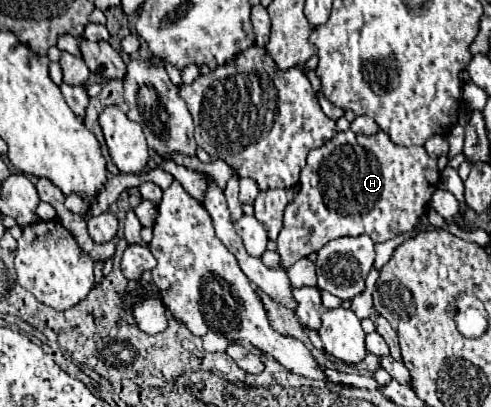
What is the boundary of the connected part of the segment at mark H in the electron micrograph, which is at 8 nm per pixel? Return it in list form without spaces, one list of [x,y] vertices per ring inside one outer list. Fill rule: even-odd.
[[[338,132],[336,138],[308,154],[308,164],[300,176],[300,192],[292,204],[284,210],[284,228],[278,236],[278,254],[284,268],[290,268],[300,258],[308,258],[312,252],[318,252],[326,242],[342,236],[362,236],[368,234],[374,242],[392,240],[406,230],[414,228],[420,216],[428,210],[428,200],[440,181],[440,171],[436,158],[428,156],[422,146],[394,146],[386,132],[366,138],[366,148],[358,142],[354,132]],[[328,202],[340,204],[340,214],[336,208],[330,208]]]

